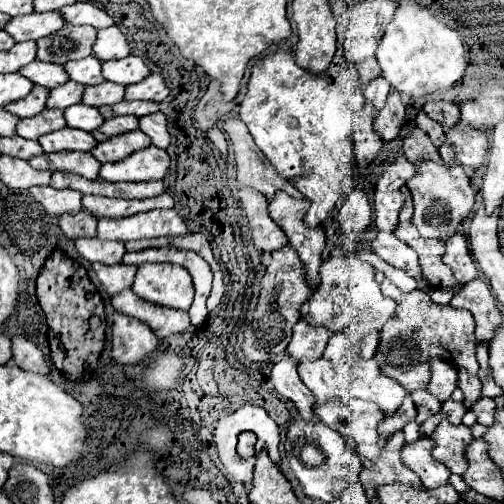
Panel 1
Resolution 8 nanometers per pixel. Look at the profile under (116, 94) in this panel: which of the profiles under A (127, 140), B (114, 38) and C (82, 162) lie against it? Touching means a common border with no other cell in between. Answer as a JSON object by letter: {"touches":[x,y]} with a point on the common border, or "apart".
{"A":"apart","B":"apart","C":"apart"}

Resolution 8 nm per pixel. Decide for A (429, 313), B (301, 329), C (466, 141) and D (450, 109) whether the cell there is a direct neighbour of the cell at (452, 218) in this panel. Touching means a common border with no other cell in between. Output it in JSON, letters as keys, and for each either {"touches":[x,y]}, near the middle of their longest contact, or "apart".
{"A":"apart","B":"apart","C":{"touches":[454,162]},"D":"apart"}

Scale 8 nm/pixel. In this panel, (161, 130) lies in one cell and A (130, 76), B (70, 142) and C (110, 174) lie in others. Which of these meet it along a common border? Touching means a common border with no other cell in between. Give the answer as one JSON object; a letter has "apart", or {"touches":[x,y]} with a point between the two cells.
{"A":"apart","B":"apart","C":{"touches":[158,146]}}

